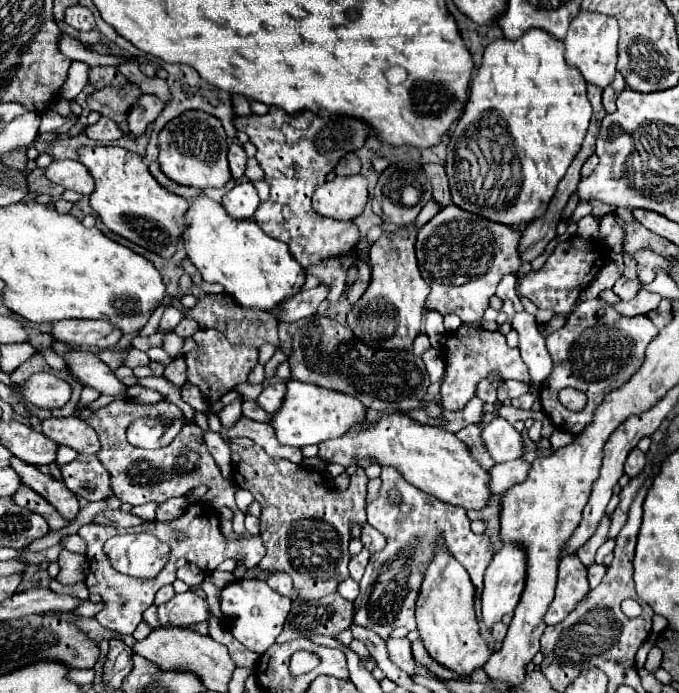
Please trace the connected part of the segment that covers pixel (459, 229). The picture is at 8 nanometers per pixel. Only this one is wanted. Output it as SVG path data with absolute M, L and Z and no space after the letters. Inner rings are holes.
M454 204L444 206L430 222L426 222L418 230L418 242L416 242L416 256L418 256L418 266L420 274L426 280L426 284L432 288L430 296L426 298L424 310L436 310L442 316L446 314L456 314L464 324L478 322L484 316L484 310L488 308L488 300L494 296L498 282L502 280L504 274L516 274L520 268L520 258L518 258L518 240L522 232L490 222L482 216L470 214Z

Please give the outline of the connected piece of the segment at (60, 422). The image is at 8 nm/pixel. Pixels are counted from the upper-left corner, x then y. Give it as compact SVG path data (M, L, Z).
M78 416L48 418L42 422L42 434L56 444L76 450L78 454L98 454L100 450L100 442L94 428L90 428L90 424L86 424Z

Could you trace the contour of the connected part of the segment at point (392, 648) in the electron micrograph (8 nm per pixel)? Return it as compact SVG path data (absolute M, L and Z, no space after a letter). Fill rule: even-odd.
M390 638L390 640L386 642L386 646L388 646L388 652L390 652L390 660L392 660L398 668L406 670L408 674L418 672L420 676L432 676L426 668L414 664L412 650L410 650L410 640L408 640L408 638Z

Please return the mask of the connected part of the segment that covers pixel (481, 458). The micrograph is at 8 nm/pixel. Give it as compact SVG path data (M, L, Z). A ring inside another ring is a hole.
M470 424L470 426L466 426L464 430L456 432L456 436L458 436L462 442L468 444L472 456L478 460L478 464L480 464L482 468L490 470L490 468L496 464L496 462L490 458L488 450L486 450L486 446L484 446L484 442L482 442L482 426L480 426L480 424Z

